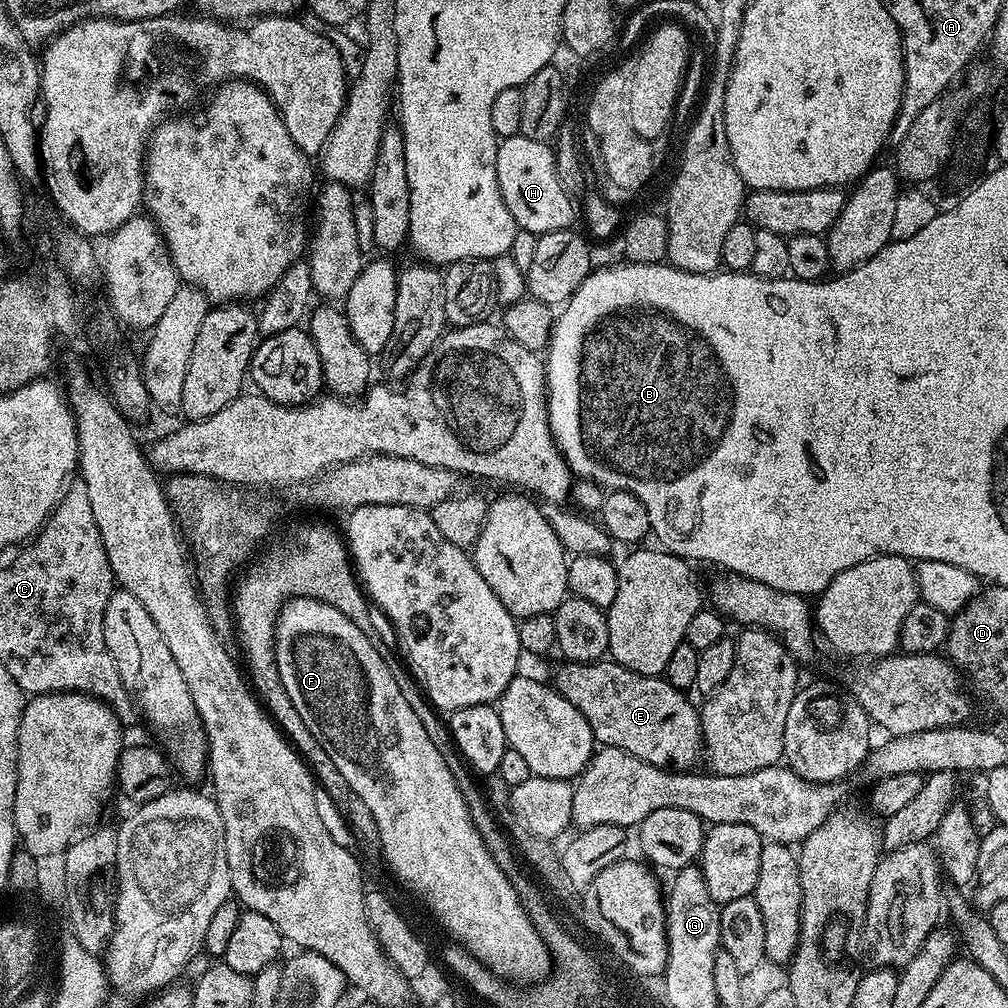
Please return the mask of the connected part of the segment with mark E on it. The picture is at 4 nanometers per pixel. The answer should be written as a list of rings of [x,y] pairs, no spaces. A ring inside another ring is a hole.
[[[611,658],[595,660],[593,664],[564,662],[561,665],[554,672],[554,687],[585,716],[597,745],[626,750],[626,754],[634,754],[634,758],[642,758],[642,762],[650,762],[659,768],[692,770],[697,767],[696,759],[701,759],[704,743],[704,736],[700,733],[700,713],[697,705],[692,705],[684,697],[687,695],[663,675],[638,674]]]

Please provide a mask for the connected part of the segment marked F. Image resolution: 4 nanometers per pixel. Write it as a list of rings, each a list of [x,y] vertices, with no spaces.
[[[294,596],[284,601],[280,606],[278,615],[274,620],[274,639],[276,642],[276,661],[278,662],[278,674],[282,678],[282,686],[286,686],[286,694],[290,694],[290,702],[294,702],[294,710],[298,710],[298,718],[306,722],[306,730],[318,738],[322,750],[330,754],[330,762],[338,766],[342,773],[342,778],[346,778],[350,790],[354,790],[356,800],[362,805],[363,811],[373,815],[374,826],[380,835],[378,852],[384,855],[384,860],[388,863],[388,868],[413,892],[414,895],[420,896],[420,900],[426,907],[432,911],[432,916],[449,932],[451,939],[456,941],[477,960],[481,960],[485,966],[496,974],[504,975],[508,978],[519,978],[523,981],[531,981],[543,975],[544,965],[549,965],[550,957],[548,947],[538,938],[536,928],[532,925],[532,920],[528,916],[527,910],[524,909],[524,903],[520,901],[520,895],[514,890],[512,881],[508,873],[496,865],[496,860],[490,854],[490,850],[484,845],[484,840],[478,834],[474,822],[470,818],[470,810],[462,798],[462,794],[456,785],[454,774],[450,766],[446,766],[446,758],[430,742],[430,734],[426,734],[426,726],[422,726],[422,718],[414,714],[414,706],[402,698],[402,690],[398,690],[398,682],[394,682],[394,674],[390,666],[382,658],[380,648],[372,645],[373,637],[369,633],[358,630],[342,610],[338,610],[329,604],[323,604],[315,596]]]

